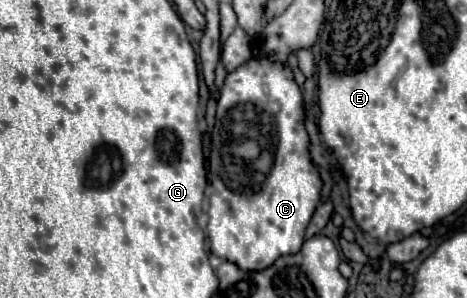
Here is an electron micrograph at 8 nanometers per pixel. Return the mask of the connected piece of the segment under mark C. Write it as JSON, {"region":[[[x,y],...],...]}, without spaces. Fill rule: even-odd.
{"region":[[[254,56],[226,76],[212,132],[210,186],[214,188],[214,194],[210,196],[206,230],[212,254],[236,264],[240,270],[260,272],[270,268],[280,256],[300,252],[304,232],[320,200],[322,180],[308,154],[302,92],[296,86],[290,68]]]}

